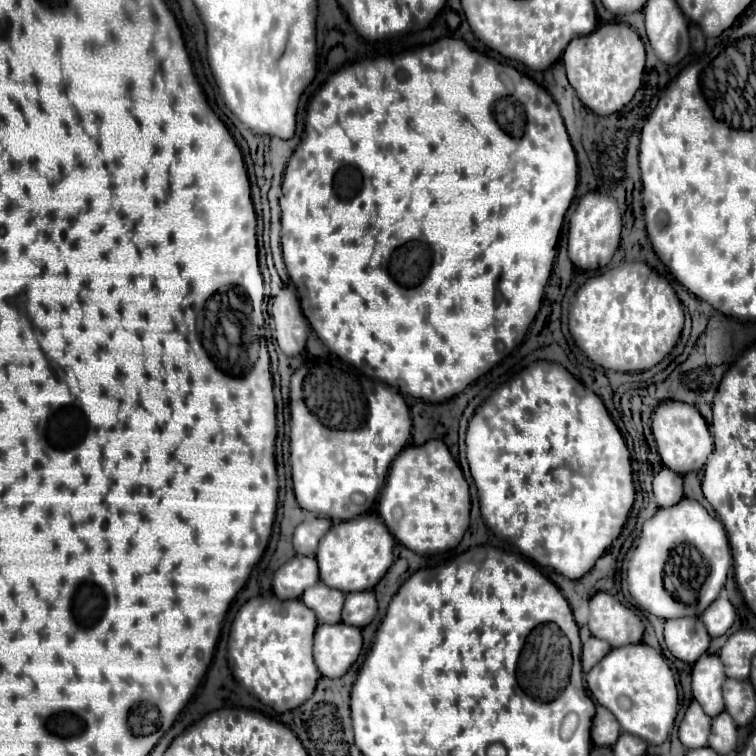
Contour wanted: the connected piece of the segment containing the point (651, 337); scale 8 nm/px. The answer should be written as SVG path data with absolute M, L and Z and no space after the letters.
M624 262L620 266L608 268L604 274L588 278L586 284L578 288L576 300L570 308L568 326L578 348L594 364L614 372L642 372L662 362L676 346L684 326L684 310L674 288L662 276L658 276L650 266L642 262Z

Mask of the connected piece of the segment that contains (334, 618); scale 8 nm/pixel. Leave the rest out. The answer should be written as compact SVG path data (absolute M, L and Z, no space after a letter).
M318 582L316 586L308 588L302 594L302 602L312 608L318 616L320 624L338 624L340 622L340 612L344 606L344 592L332 590L326 584Z

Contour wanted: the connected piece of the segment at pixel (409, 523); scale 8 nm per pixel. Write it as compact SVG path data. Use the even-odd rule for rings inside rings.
M428 440L422 446L406 446L400 452L400 456L396 456L396 460L390 464L388 482L378 500L378 514L382 516L394 538L416 554L448 552L460 544L462 536L470 526L470 490L468 490L468 482L462 476L460 466L454 462L442 440ZM394 508L402 510L400 520L392 516Z

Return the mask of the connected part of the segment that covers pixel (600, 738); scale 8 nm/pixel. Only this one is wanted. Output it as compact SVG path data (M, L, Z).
M596 706L596 716L592 720L592 742L594 746L614 746L620 736L620 724L604 706Z

